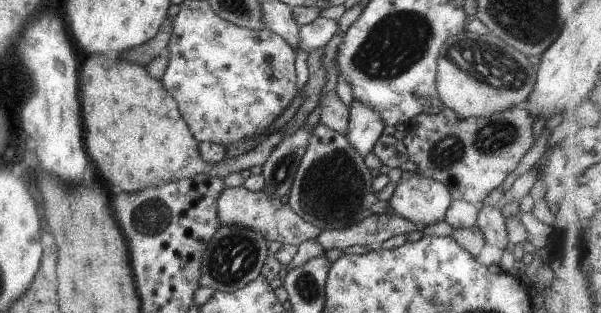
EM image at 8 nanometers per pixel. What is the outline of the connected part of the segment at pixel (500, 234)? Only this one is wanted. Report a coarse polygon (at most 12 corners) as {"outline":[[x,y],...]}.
{"outline":[[480,204],[485,244],[505,250],[508,231],[500,205]]}

